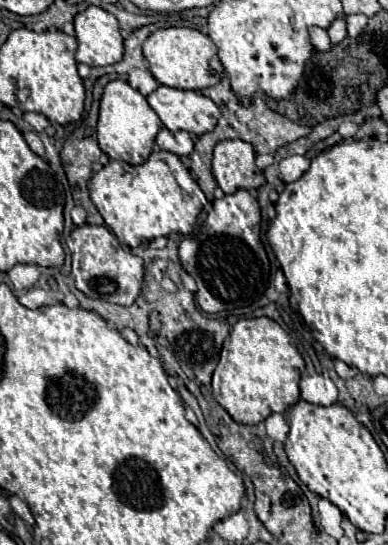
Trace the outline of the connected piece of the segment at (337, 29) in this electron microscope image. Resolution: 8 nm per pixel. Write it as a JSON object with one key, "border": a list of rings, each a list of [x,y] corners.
{"border":[[[335,19],[329,27],[327,27],[327,33],[329,33],[329,39],[333,45],[337,45],[339,41],[343,41],[343,37],[347,35],[347,29],[345,29],[345,21],[343,19]]]}

